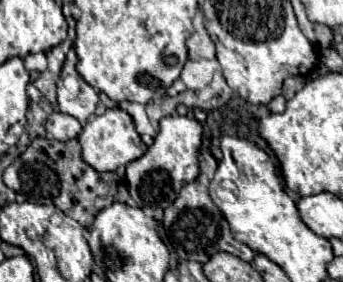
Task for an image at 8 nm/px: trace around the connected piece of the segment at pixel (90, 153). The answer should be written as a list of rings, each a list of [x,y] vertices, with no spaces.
[[[110,108],[104,114],[90,118],[82,128],[78,142],[82,146],[82,160],[98,172],[116,172],[146,152],[146,146],[140,140],[130,114],[120,108]]]

